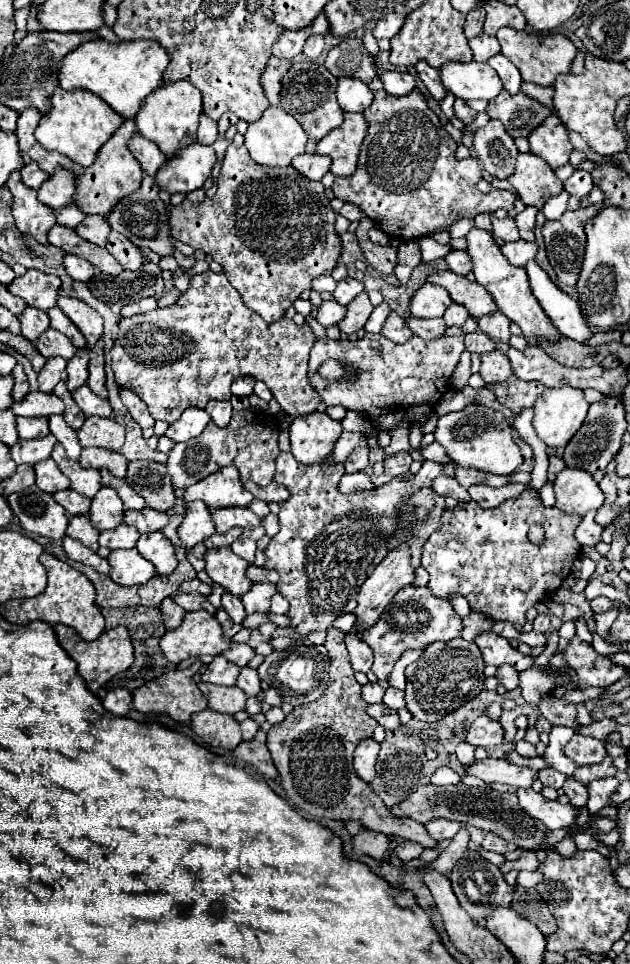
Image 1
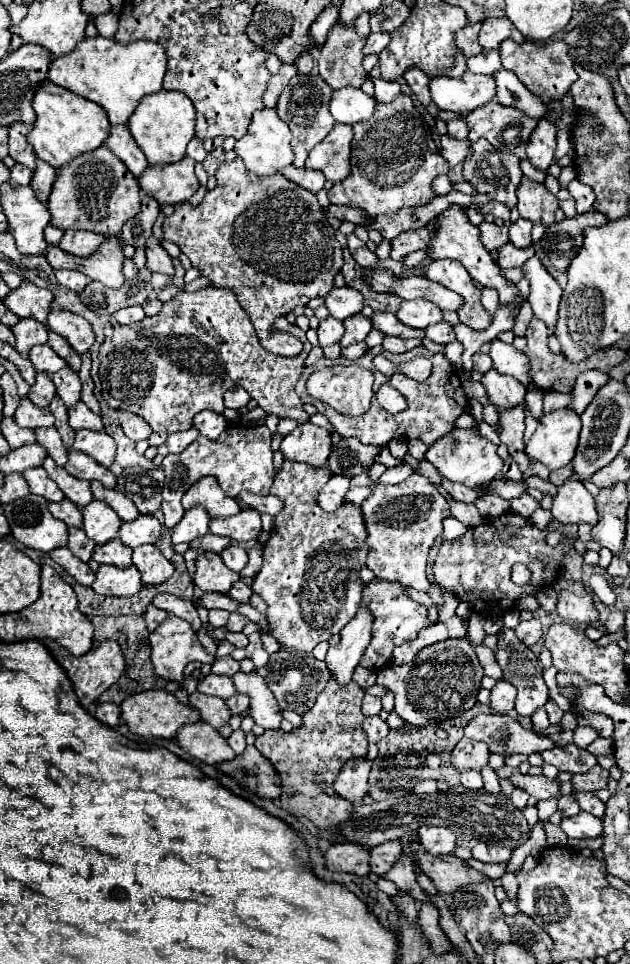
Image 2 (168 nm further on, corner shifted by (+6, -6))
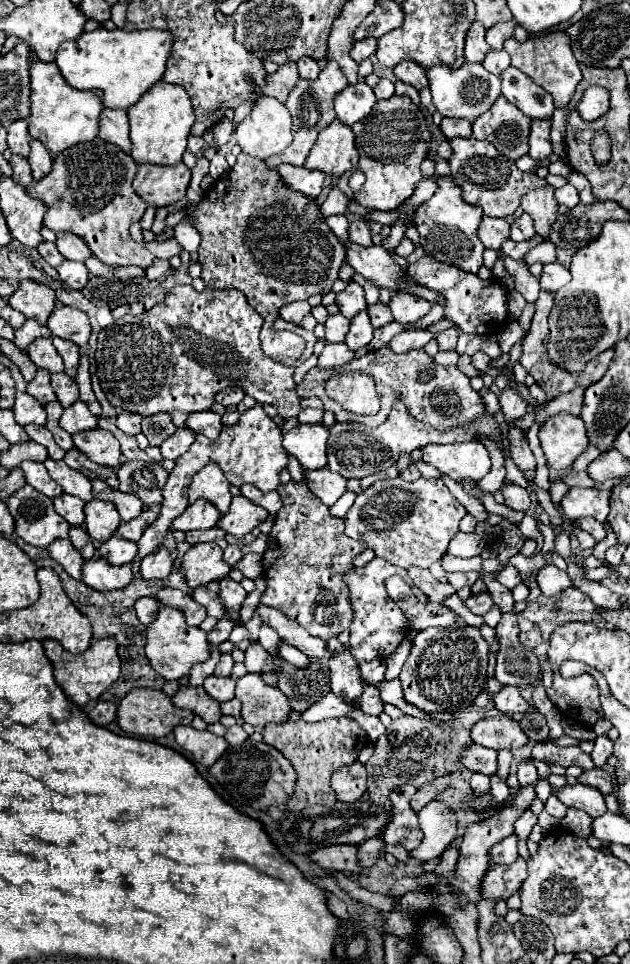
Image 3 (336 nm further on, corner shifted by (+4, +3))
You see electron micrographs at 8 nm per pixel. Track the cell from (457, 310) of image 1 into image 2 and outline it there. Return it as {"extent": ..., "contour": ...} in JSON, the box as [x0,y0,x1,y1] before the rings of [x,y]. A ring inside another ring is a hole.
{"extent":[426,321,456,343],"contour":[[[440,321],[436,325],[426,327],[426,337],[430,341],[436,341],[436,343],[450,343],[450,341],[456,339],[456,333],[454,333],[454,327],[448,321]]]}

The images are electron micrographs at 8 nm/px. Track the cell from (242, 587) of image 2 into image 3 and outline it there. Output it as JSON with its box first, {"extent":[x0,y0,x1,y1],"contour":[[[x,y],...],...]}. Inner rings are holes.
{"extent":[218,578,246,624],"contour":[[[222,578],[218,594],[220,594],[226,616],[234,624],[240,624],[240,608],[242,608],[242,602],[246,598],[246,590],[240,586],[240,582],[234,582],[230,578]]]}

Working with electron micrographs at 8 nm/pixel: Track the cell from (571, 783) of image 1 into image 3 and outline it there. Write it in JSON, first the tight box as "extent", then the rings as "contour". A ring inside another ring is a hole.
{"extent":[562,810,592,838],"contour":[[[568,810],[566,818],[562,820],[562,826],[566,830],[572,830],[572,834],[580,838],[590,838],[592,836],[592,818],[580,810]]]}

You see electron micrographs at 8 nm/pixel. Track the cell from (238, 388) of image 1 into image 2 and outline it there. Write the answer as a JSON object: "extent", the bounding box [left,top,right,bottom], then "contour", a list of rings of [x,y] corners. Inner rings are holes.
{"extent":[224,387,250,409],"contour":[[[234,387],[234,389],[230,389],[230,391],[224,393],[224,405],[226,405],[226,407],[242,409],[248,401],[250,401],[250,395],[248,395],[246,389],[242,389],[242,387]]]}

